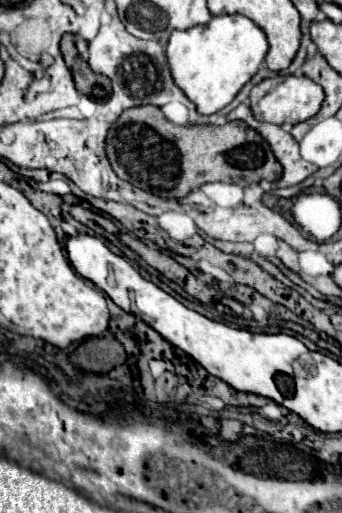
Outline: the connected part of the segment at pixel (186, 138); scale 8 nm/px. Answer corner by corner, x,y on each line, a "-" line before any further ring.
142,105
142,107
126,109
116,119
116,125
112,125
108,129
106,157
108,157
114,173
120,179
136,185
138,189
144,189
144,191
150,189
158,197
172,197
172,199
182,199
192,189
198,189
200,185
210,183
210,181
236,183
236,185
242,185
242,187
250,187
252,183
260,183
262,179
278,181
282,177
282,165
276,161
272,149
246,123
230,121
230,123
224,123
222,127
216,127
216,125
186,125
186,127
180,127
180,125
170,123
162,115
162,111
154,105

